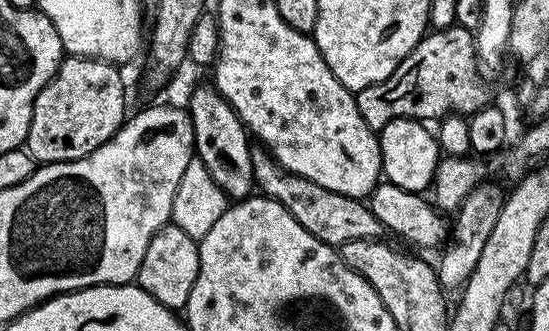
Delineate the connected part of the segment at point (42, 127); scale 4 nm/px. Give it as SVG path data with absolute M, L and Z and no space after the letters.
M67 56L56 75L36 95L34 110L30 116L30 130L24 142L26 152L30 153L35 162L75 161L86 157L96 147L100 147L127 120L126 85L122 82L122 73L117 64L100 61L97 57Z

